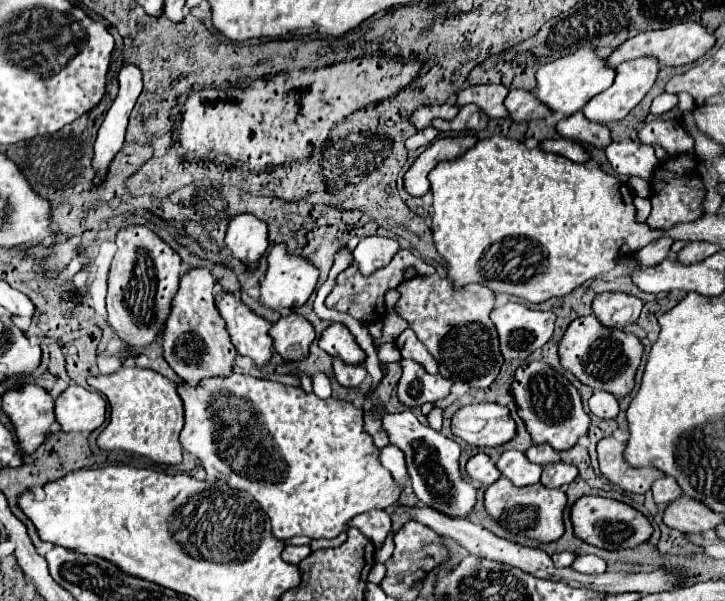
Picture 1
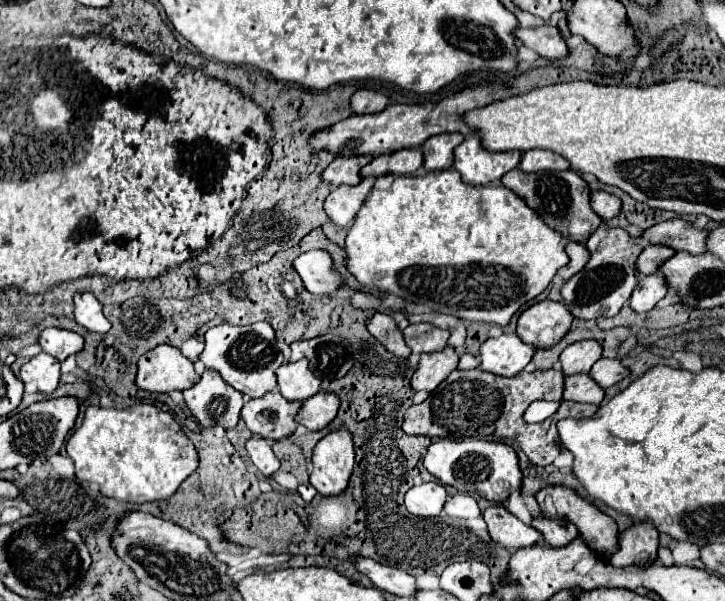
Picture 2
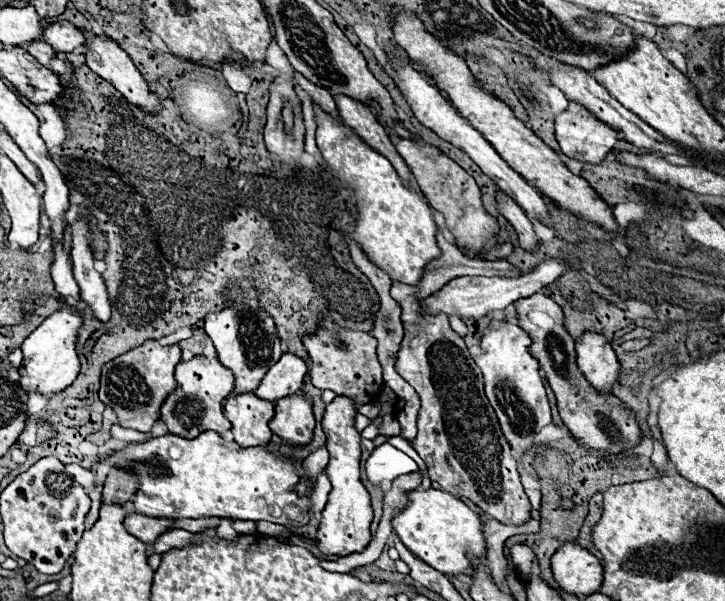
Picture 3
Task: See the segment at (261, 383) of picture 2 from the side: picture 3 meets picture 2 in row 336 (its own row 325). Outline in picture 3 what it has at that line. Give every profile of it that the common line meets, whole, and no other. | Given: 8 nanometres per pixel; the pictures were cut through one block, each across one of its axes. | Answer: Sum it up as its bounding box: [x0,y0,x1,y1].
[206,278,282,392]

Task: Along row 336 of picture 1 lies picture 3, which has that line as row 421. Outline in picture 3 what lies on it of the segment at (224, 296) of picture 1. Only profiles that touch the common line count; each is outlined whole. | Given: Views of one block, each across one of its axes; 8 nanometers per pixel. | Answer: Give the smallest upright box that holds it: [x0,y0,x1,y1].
[224,392,274,444]

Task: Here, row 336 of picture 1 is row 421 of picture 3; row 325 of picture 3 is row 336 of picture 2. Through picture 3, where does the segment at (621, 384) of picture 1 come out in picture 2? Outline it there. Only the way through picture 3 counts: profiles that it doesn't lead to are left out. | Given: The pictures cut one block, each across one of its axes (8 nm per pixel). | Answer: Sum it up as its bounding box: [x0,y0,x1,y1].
[516,300,574,348]

